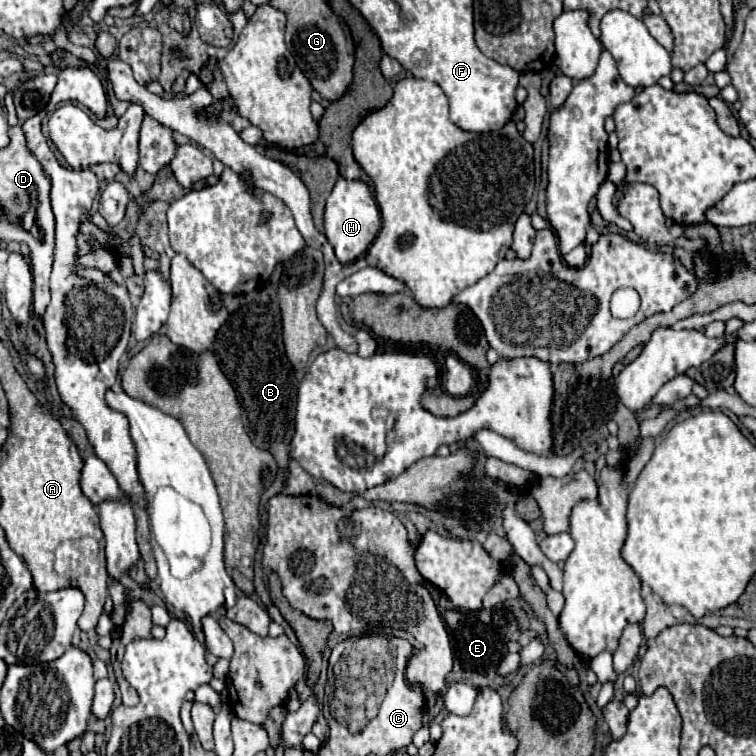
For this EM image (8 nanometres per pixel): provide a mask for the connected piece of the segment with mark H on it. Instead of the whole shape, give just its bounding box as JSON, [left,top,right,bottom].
[324,177,382,263]

